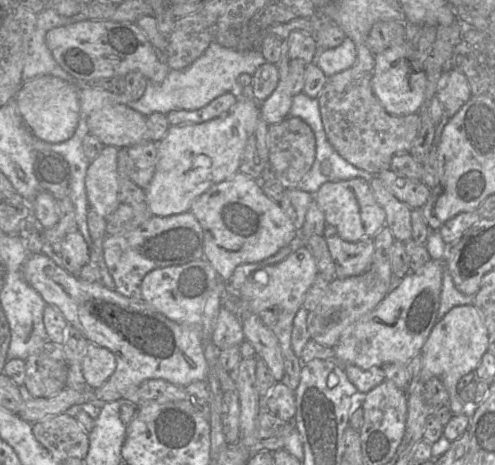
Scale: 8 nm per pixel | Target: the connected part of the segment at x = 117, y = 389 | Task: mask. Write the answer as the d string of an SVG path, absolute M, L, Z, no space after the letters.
M43 253L29 255L22 273L26 282L47 304L60 310L70 325L79 329L89 342L109 349L116 358L114 373L100 387L81 391L64 388L50 397L27 398L17 413L23 420L34 423L66 413L76 405L119 400L128 388L151 378L185 386L207 377L208 364L199 327L177 323L142 299L130 299L100 283L82 281Z

